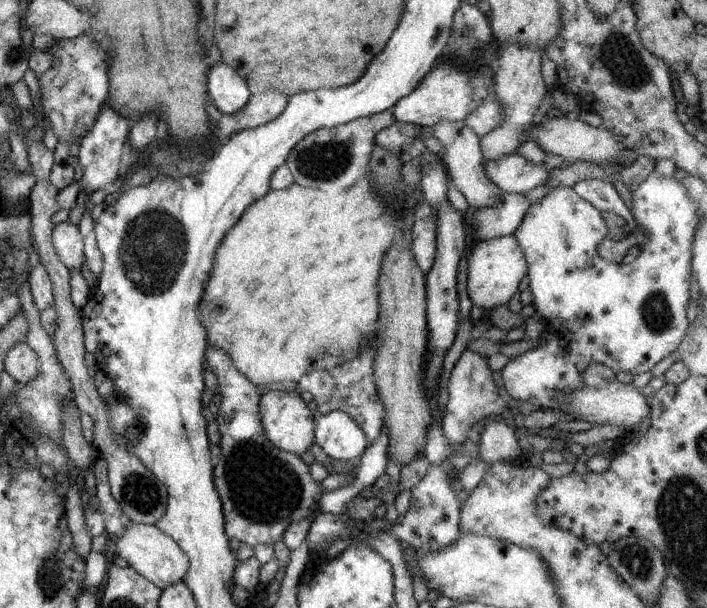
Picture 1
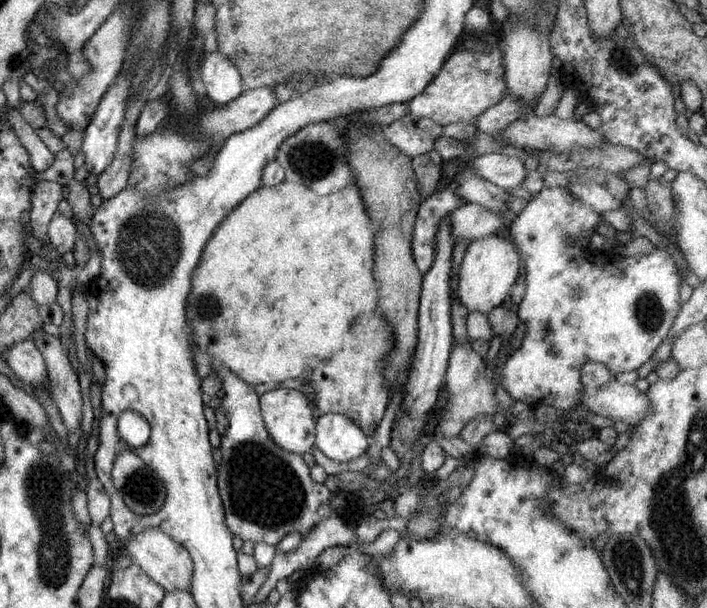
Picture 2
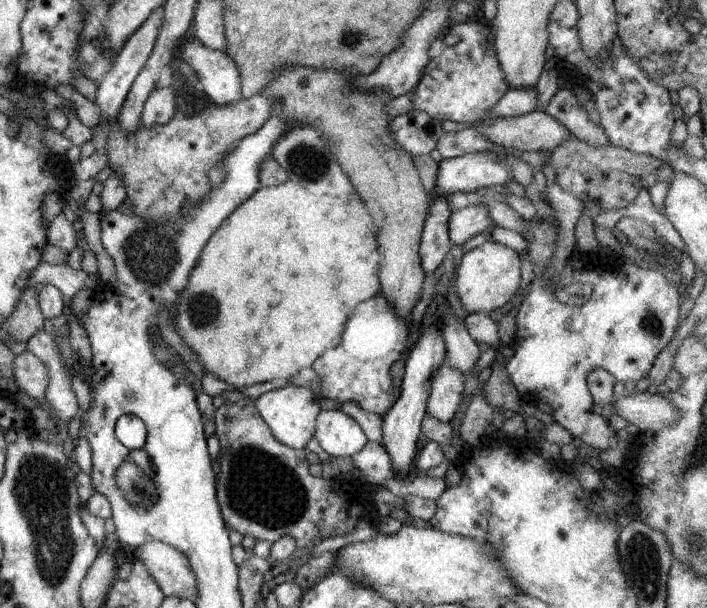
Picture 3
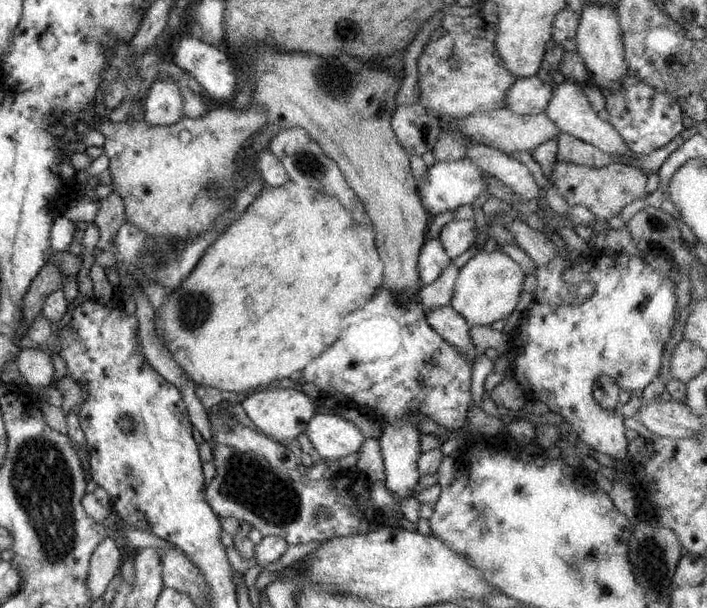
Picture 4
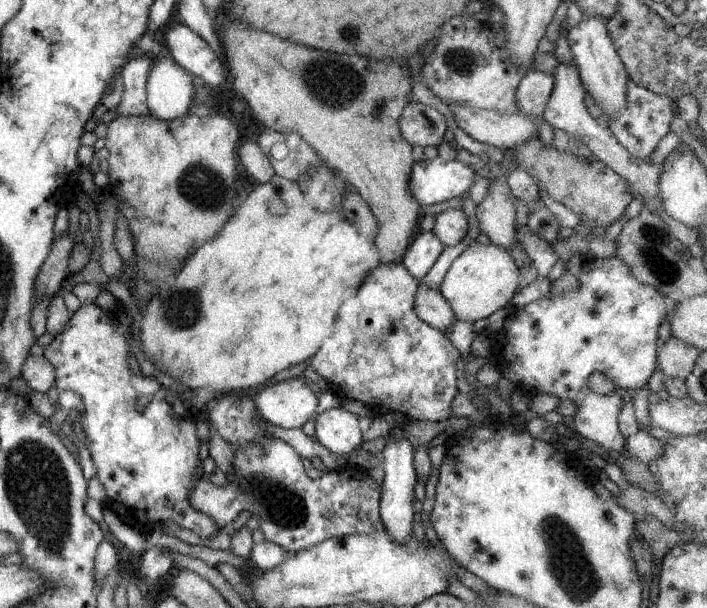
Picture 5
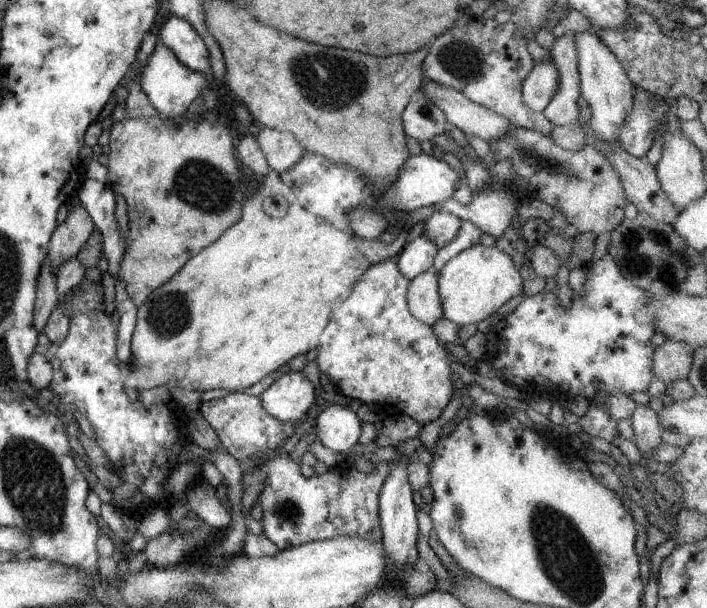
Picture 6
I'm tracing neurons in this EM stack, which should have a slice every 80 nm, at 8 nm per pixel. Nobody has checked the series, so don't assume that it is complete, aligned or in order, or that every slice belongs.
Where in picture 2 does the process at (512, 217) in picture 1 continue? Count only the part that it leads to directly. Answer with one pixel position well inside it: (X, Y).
(469, 221)

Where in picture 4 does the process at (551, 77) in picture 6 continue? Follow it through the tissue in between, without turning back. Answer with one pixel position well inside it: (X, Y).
(530, 97)

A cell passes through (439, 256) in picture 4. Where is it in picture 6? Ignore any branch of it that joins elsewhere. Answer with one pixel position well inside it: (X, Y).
(412, 262)

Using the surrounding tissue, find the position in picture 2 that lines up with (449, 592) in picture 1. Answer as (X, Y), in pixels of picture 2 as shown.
(444, 595)

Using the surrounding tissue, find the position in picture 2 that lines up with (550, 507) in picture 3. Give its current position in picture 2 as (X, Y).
(541, 510)

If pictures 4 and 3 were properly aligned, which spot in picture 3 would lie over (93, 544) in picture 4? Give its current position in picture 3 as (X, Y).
(91, 552)

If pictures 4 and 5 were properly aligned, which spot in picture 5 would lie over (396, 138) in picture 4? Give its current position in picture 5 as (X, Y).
(399, 136)

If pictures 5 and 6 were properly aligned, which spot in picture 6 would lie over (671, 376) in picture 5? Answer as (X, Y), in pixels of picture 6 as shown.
(671, 376)

